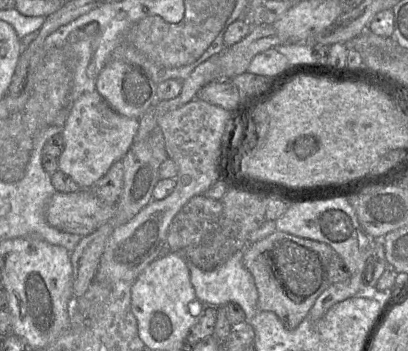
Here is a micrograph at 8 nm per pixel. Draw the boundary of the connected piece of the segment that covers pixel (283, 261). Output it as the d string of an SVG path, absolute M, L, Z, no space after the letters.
M281 231L248 244L242 259L258 291L258 310L275 313L287 330L298 327L308 317L316 299L331 285L328 265L333 254L334 250L325 243Z

